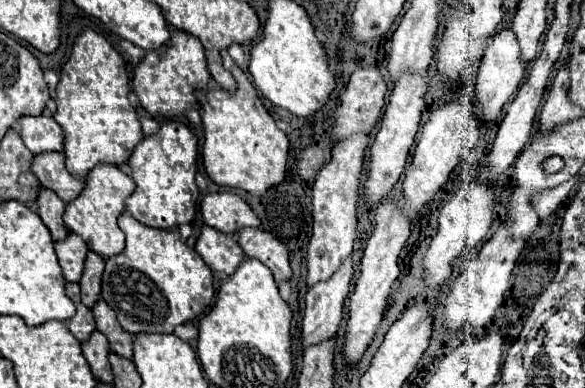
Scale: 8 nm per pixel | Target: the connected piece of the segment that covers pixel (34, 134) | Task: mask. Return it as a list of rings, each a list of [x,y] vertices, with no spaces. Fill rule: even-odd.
[[[22,115],[18,119],[20,137],[32,153],[62,151],[62,129],[50,115]]]

